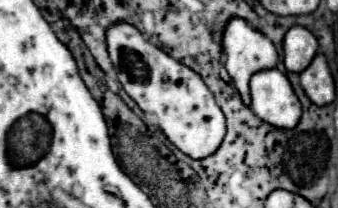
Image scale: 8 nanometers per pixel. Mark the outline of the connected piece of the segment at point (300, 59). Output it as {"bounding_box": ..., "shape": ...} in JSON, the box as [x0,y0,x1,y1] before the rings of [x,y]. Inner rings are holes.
{"bounding_box":[284,27,318,71],"shape":[[[290,27],[284,35],[284,65],[288,71],[304,71],[318,53],[318,41],[306,27]]]}

